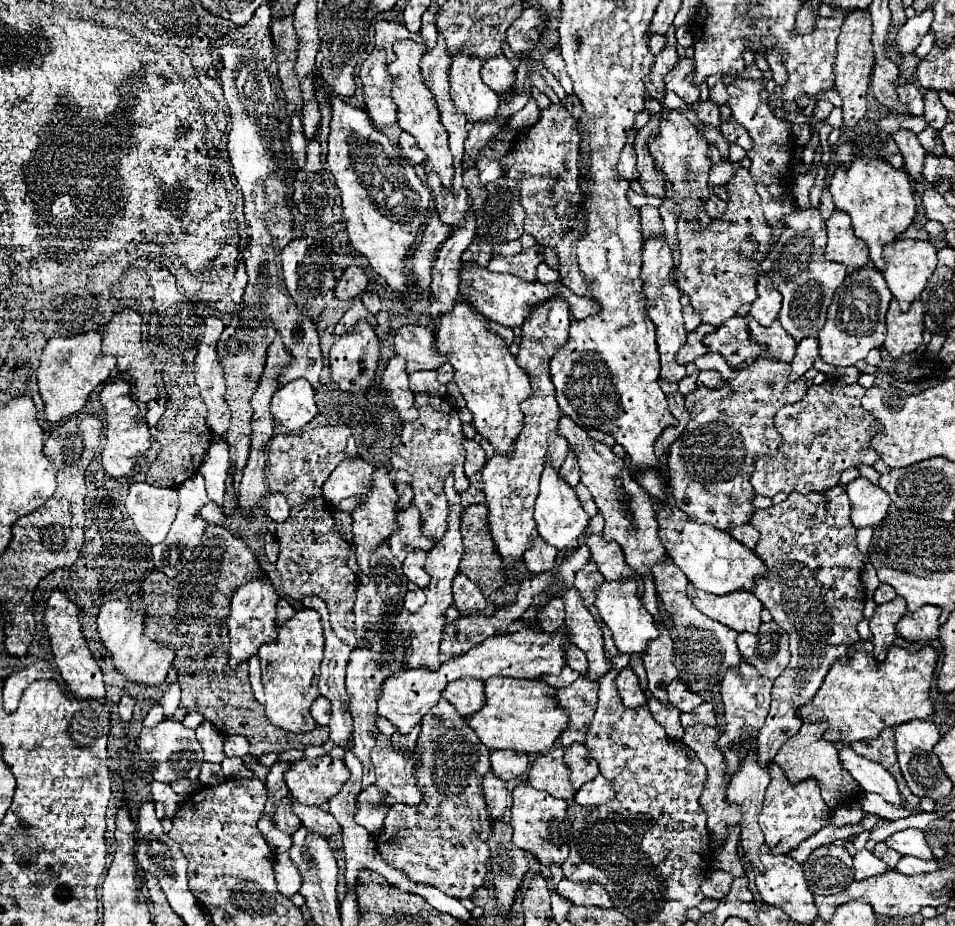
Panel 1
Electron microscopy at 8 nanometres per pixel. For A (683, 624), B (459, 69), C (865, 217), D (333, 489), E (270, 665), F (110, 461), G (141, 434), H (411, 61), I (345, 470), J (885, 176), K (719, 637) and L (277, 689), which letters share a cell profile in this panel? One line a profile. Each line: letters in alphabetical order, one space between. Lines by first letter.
A K
B
C J
D I
E L
F G
H

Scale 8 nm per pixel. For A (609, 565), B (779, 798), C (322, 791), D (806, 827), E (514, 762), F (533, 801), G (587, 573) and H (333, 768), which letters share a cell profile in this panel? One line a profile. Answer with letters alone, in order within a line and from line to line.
A
B D
C H
E
F
G

